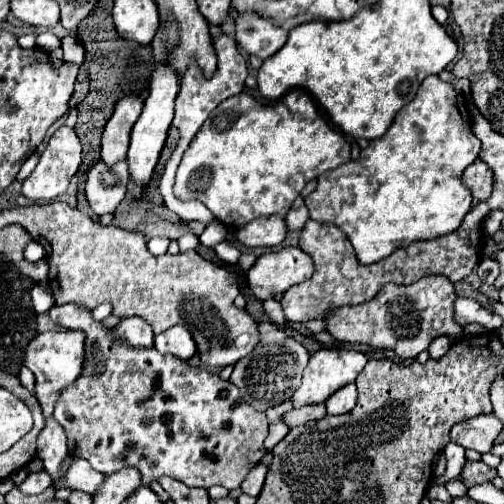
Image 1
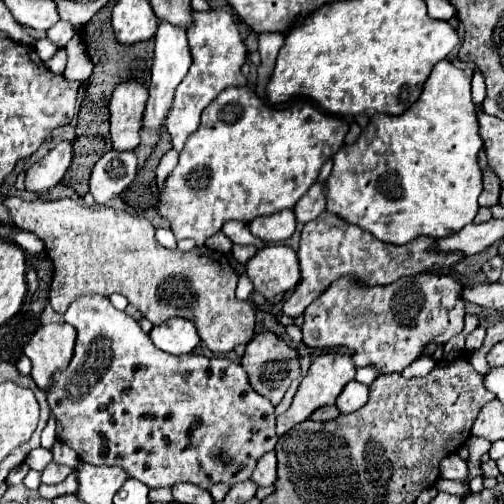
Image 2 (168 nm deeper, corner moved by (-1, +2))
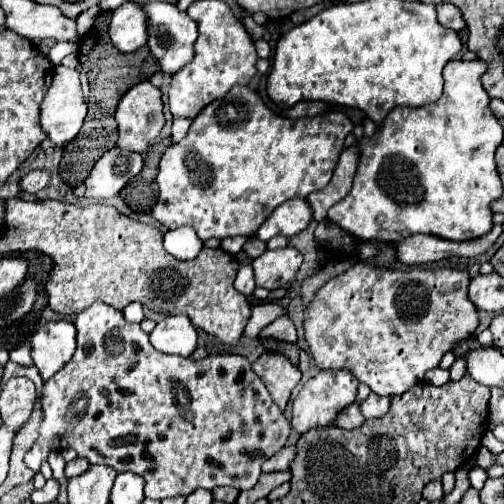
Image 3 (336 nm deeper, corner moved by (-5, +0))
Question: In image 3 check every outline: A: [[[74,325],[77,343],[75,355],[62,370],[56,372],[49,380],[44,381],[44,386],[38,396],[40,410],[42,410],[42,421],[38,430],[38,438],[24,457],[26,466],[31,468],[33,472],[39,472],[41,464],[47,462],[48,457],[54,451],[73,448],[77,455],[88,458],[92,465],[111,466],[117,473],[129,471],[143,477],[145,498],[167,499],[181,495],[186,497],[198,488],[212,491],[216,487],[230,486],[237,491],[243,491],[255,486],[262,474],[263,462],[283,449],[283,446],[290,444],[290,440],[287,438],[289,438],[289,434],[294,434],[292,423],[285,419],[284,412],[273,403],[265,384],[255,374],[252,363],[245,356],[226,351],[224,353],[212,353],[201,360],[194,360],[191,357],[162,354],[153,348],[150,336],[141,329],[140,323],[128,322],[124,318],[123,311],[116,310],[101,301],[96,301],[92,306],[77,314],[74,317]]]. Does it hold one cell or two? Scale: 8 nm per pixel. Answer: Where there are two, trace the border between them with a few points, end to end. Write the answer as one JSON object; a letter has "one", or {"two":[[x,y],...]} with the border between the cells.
{"A":"one"}

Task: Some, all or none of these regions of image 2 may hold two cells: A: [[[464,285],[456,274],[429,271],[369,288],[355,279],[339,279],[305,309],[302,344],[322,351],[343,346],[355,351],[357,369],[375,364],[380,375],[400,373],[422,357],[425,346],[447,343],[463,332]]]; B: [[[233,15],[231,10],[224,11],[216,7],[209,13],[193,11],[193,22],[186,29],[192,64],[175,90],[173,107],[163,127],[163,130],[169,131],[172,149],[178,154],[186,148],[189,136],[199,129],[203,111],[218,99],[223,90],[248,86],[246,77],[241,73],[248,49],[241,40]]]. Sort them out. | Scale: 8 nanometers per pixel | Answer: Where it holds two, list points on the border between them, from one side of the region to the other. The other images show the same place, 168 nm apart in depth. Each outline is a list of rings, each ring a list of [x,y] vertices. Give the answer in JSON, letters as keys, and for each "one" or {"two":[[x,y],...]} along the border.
{"A":"one","B":"one"}

